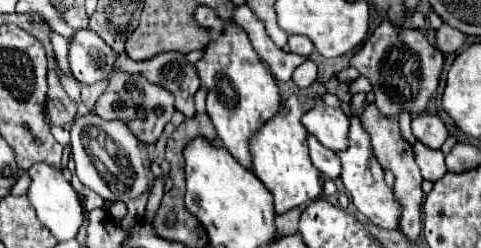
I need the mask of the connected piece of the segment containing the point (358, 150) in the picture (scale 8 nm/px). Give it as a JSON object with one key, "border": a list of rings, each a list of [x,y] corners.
{"border":[[[351,116],[351,128],[347,134],[349,140],[349,148],[347,150],[339,150],[335,152],[339,162],[341,162],[341,182],[347,190],[347,194],[351,196],[355,208],[365,214],[373,224],[377,224],[379,228],[387,228],[387,230],[397,230],[397,214],[399,214],[399,204],[391,192],[391,188],[385,184],[383,180],[383,168],[377,162],[373,148],[371,148],[371,140],[369,134],[361,128],[359,124],[359,116]]]}

